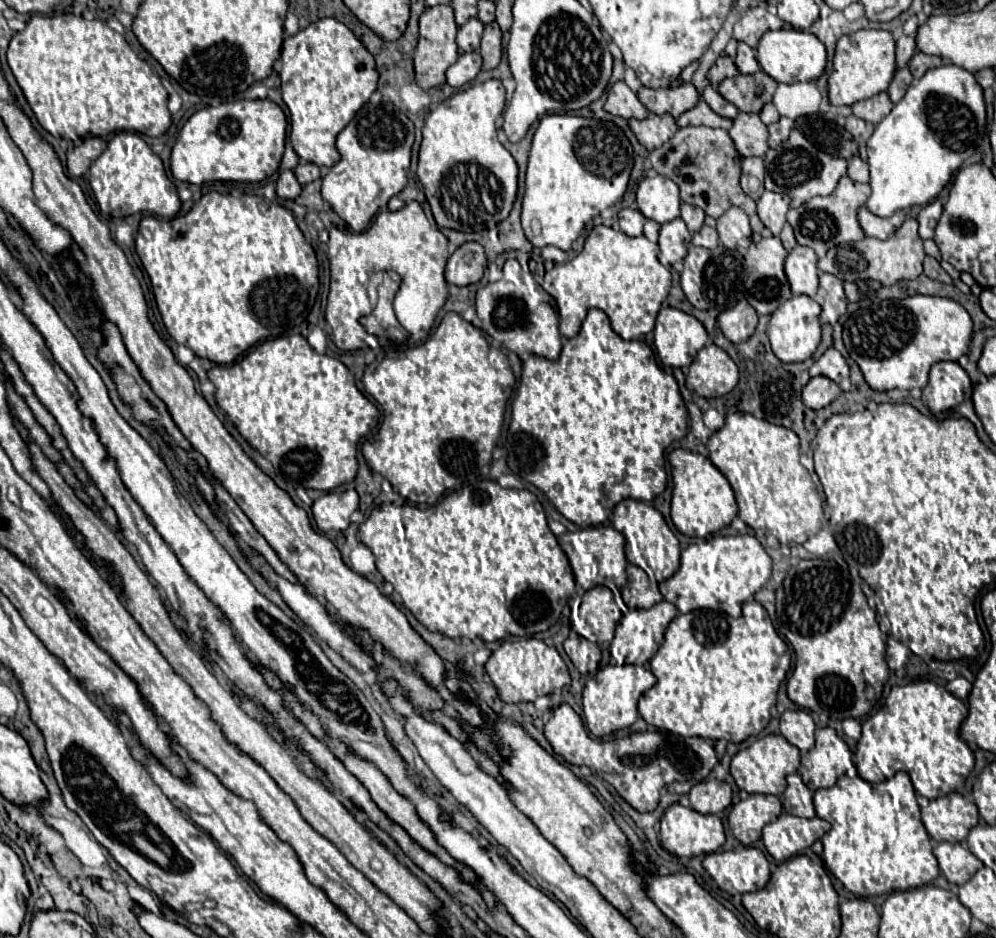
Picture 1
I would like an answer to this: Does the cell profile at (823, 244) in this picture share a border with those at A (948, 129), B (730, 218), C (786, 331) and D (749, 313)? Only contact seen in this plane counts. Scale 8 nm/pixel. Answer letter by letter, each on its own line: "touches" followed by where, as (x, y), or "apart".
A: touches (869, 194)
B: apart
C: apart
D: apart

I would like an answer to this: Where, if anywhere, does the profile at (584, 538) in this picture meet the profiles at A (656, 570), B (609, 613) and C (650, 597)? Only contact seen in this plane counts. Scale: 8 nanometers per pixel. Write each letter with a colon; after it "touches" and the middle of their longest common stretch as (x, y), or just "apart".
A: touches (624, 540)
B: touches (612, 595)
C: touches (622, 587)

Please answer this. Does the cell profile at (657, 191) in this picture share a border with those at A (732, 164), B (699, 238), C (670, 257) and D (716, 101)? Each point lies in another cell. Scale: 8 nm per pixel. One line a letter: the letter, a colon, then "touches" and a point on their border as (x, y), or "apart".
A: touches (671, 181)
B: apart
C: touches (670, 221)
D: apart

